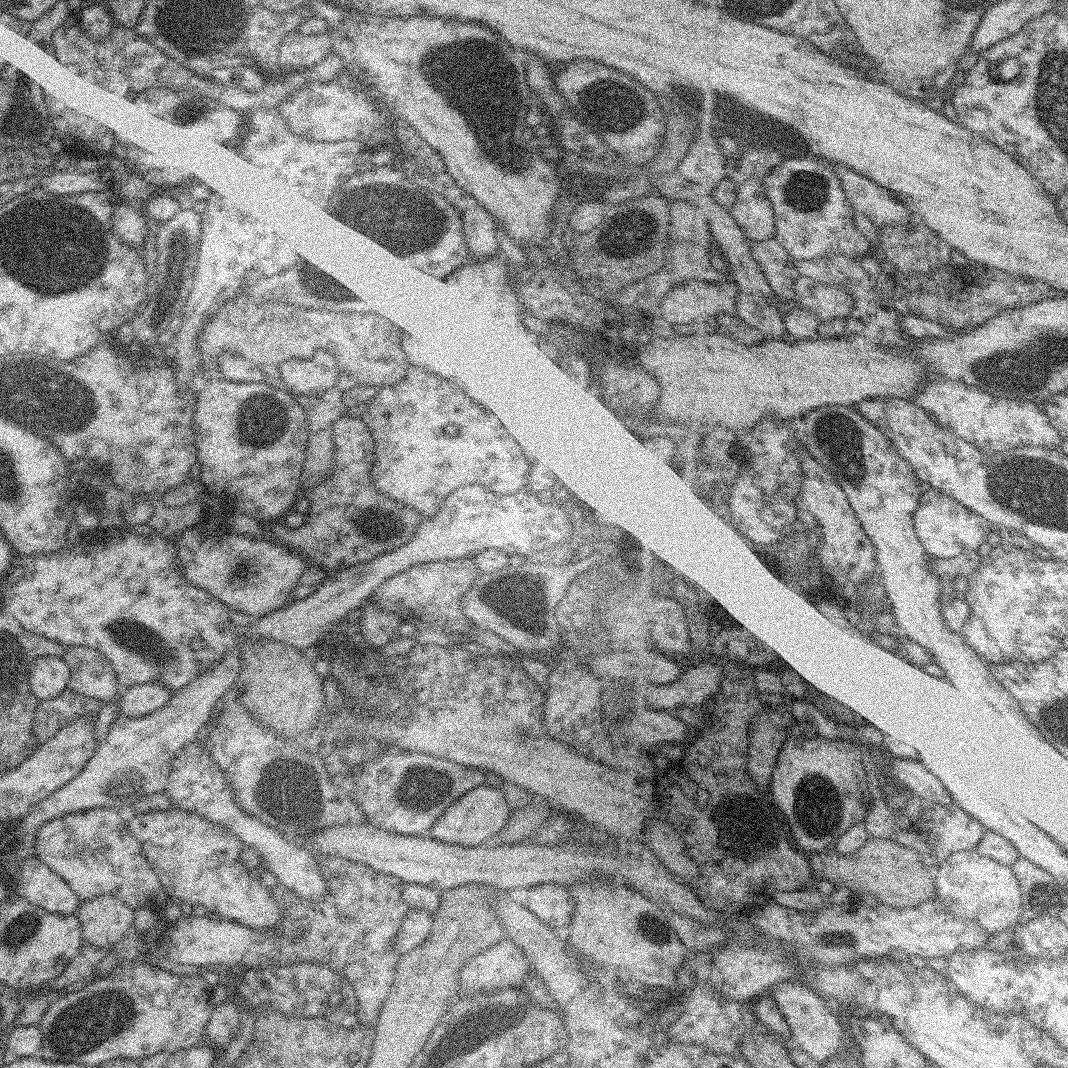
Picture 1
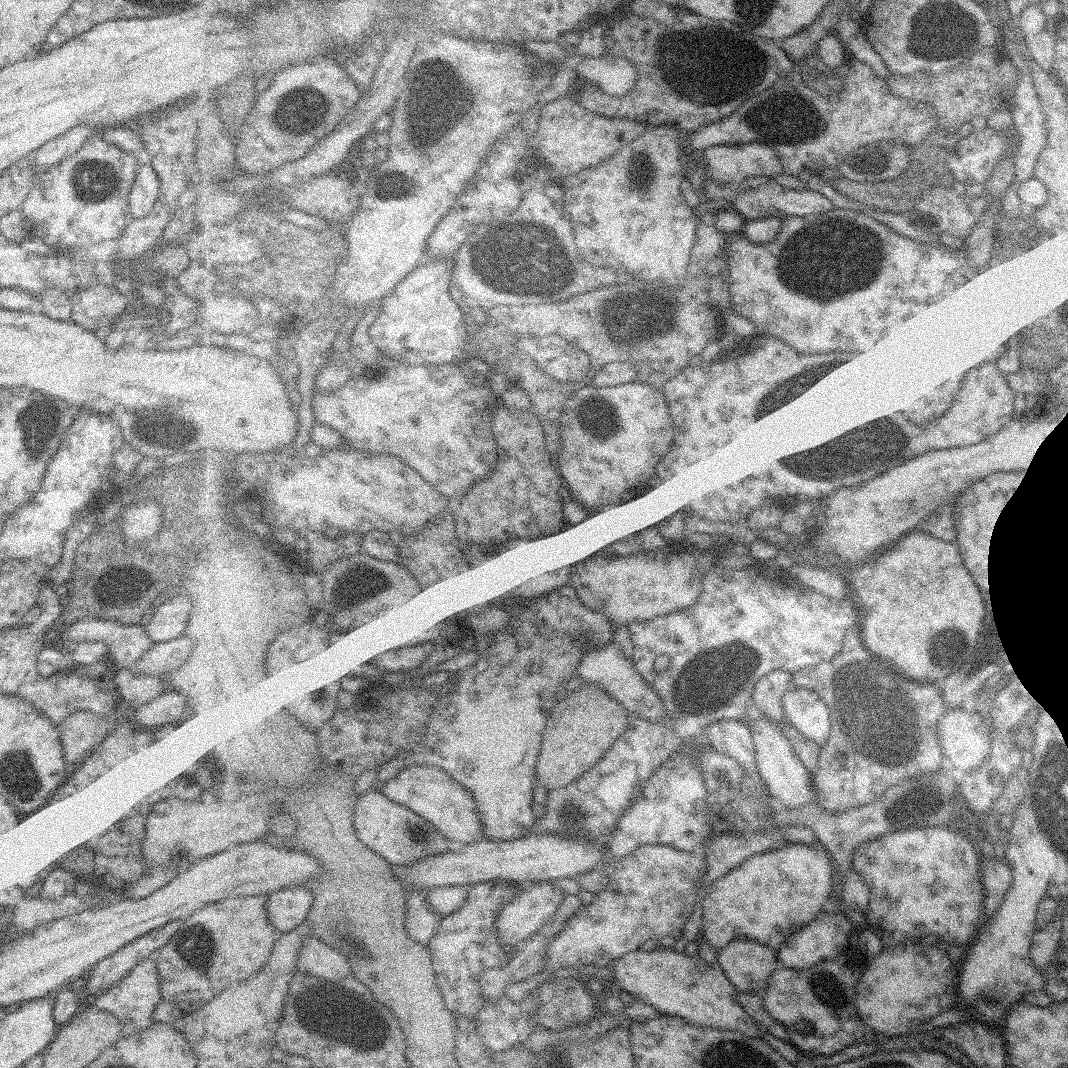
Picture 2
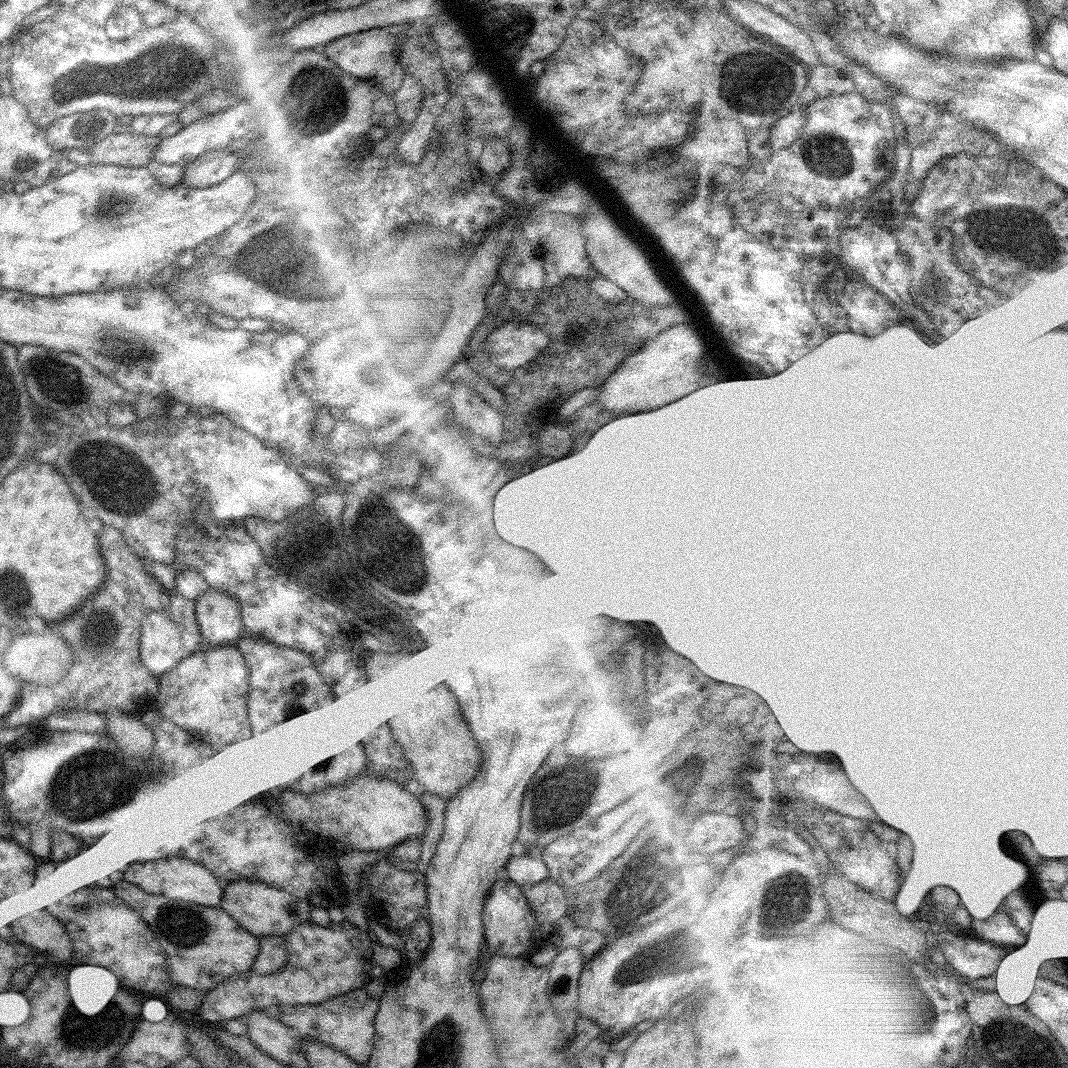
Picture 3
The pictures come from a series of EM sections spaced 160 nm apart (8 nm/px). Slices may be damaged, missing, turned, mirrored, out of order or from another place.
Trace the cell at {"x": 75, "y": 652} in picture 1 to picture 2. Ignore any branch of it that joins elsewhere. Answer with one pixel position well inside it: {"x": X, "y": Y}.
{"x": 768, "y": 696}

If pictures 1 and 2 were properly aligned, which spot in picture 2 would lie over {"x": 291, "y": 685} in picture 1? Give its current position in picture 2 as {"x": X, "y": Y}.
{"x": 574, "y": 712}

